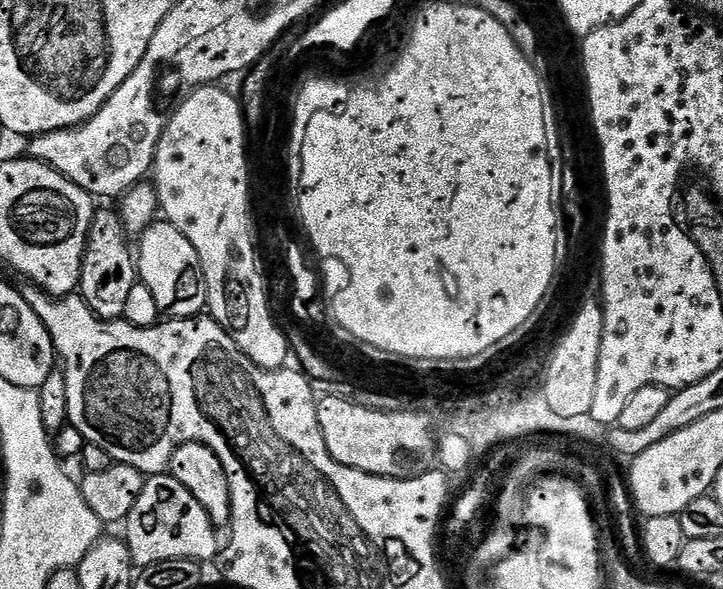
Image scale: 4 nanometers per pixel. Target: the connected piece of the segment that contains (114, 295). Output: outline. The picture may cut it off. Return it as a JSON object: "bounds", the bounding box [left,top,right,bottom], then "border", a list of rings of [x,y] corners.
{"bounds":[79,207,138,320],"border":[[[97,207],[93,211],[88,244],[84,249],[83,269],[80,271],[79,293],[100,320],[121,319],[126,301],[134,285],[138,283],[138,268],[128,246],[128,233],[115,209]]]}

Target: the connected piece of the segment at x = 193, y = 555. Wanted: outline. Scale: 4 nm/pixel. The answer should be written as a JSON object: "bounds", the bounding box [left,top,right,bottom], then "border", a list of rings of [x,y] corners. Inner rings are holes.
{"bounds":[126,474,217,569],"border":[[[171,474],[145,479],[144,489],[142,494],[138,494],[138,502],[134,502],[134,510],[128,515],[126,527],[126,543],[137,569],[171,560],[205,562],[217,559],[216,525],[206,510],[202,510],[198,498],[194,498],[194,494],[190,494],[190,490],[186,490],[186,486],[182,486],[182,482],[178,482]]]}

